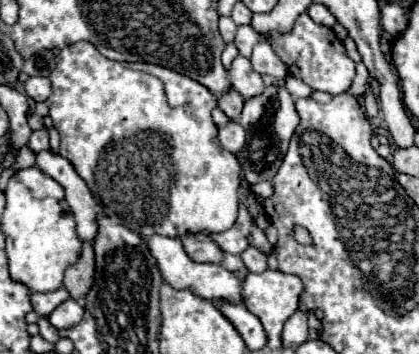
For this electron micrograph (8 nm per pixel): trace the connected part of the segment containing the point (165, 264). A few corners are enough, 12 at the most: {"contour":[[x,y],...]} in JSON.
{"contour":[[153,235],[149,251],[175,289],[241,303],[241,281],[215,263],[195,263],[181,239]]}

